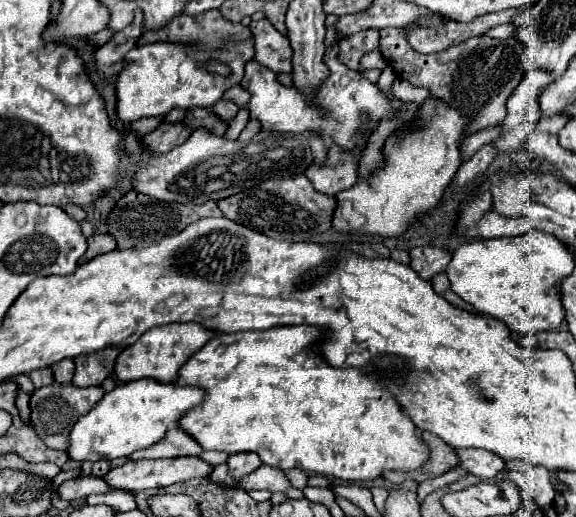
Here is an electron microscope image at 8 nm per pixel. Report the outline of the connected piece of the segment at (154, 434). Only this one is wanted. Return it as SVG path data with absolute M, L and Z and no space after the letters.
M139 379L131 383L117 385L79 421L69 433L67 455L71 461L99 461L99 459L117 459L127 457L137 449L151 447L161 441L163 435L177 425L189 409L203 401L203 391L195 387L177 387L173 383L159 383L155 379Z

